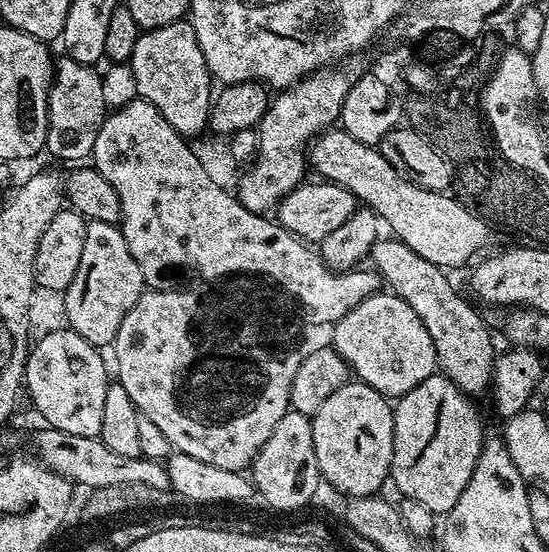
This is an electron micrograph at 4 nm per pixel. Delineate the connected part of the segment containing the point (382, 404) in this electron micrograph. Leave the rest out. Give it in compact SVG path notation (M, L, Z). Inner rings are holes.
M355 379L324 399L311 417L319 476L347 497L370 497L389 481L395 415L388 398Z

